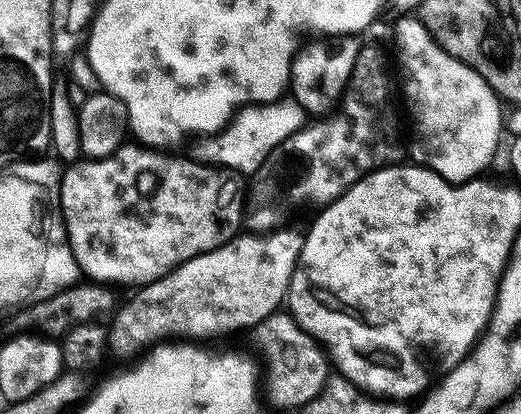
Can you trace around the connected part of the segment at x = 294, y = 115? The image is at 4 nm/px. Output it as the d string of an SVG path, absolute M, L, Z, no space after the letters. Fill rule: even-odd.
M280 98L265 104L245 105L234 113L234 117L216 135L206 137L200 157L215 166L238 170L247 176L258 173L271 150L296 132L307 120L307 113L293 98Z

